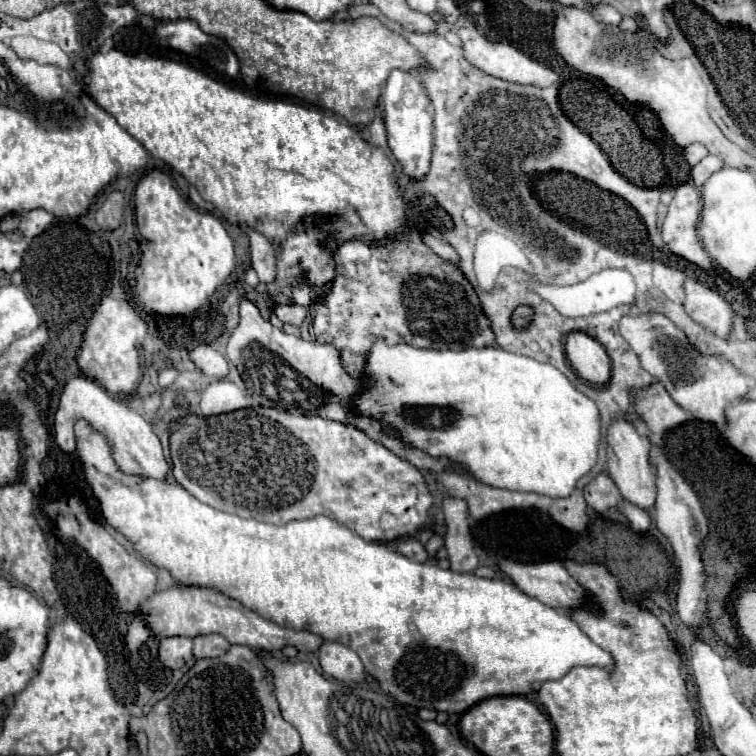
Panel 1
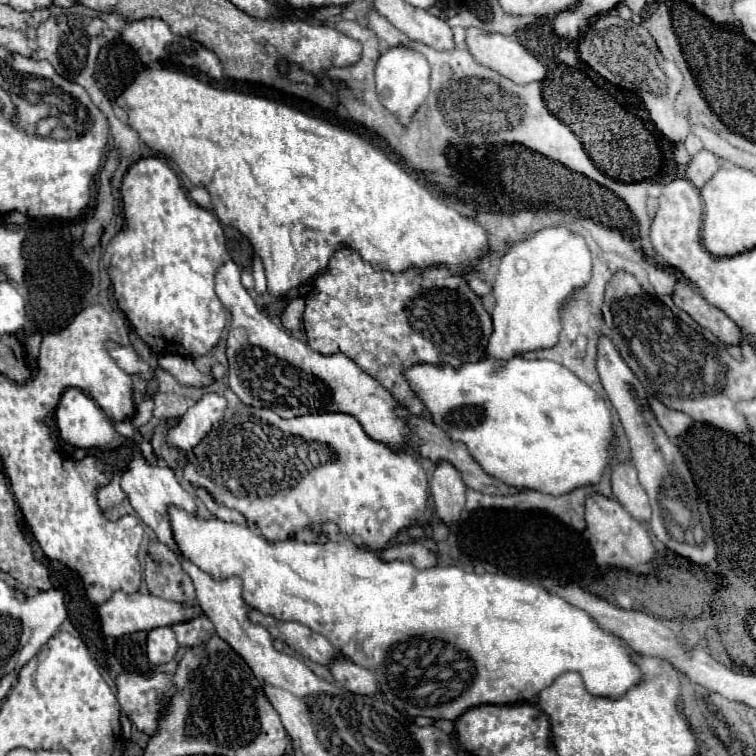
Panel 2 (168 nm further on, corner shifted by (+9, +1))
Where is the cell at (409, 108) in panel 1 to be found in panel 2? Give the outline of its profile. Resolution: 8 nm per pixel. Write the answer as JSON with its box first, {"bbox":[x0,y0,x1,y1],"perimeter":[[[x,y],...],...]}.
{"bbox":[375,46,429,126],"perimeter":[[[397,46],[385,52],[375,66],[375,82],[377,82],[377,96],[379,102],[397,118],[399,124],[407,126],[415,112],[425,104],[425,98],[429,94],[429,64],[425,58],[409,48]]]}

